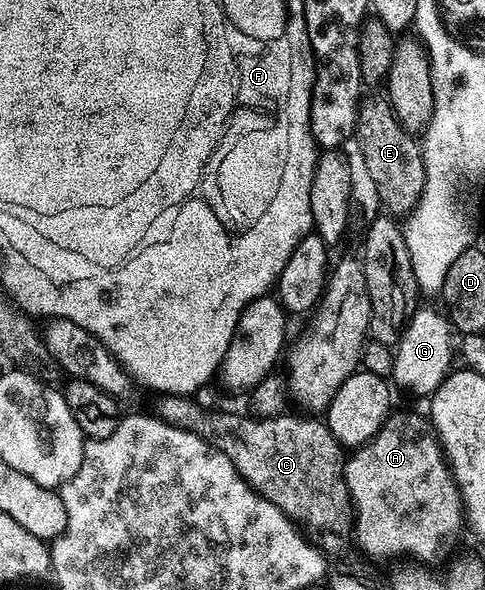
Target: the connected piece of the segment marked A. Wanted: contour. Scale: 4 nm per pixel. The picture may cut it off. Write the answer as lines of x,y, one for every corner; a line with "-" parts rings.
398,411
390,415
381,430
347,459
346,485
356,513
356,540
370,556
400,556
408,552
414,555
411,557
426,562
438,543
464,524
458,484
446,462
438,434
425,415

